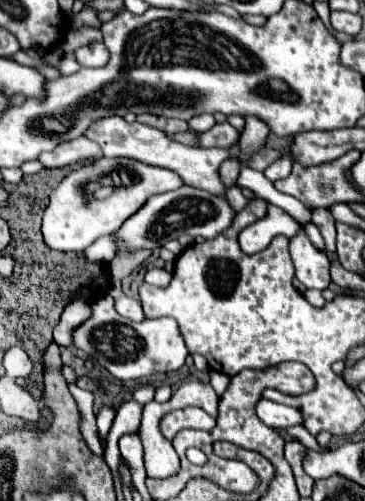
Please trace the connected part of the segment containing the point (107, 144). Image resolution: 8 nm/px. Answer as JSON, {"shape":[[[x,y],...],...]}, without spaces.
{"shape":[[[110,116],[106,120],[98,120],[98,124],[92,124],[92,128],[86,130],[86,136],[90,136],[90,140],[100,144],[102,154],[106,158],[124,156],[124,158],[142,160],[142,162],[152,164],[152,166],[170,168],[170,170],[178,172],[188,186],[202,188],[208,192],[218,192],[220,196],[224,194],[222,182],[218,180],[218,166],[226,158],[232,156],[230,150],[224,150],[224,148],[186,148],[184,144],[178,144],[178,142],[166,138],[166,134],[162,134],[162,130],[158,130],[158,128],[148,128],[140,122],[128,124],[120,116]]]}

